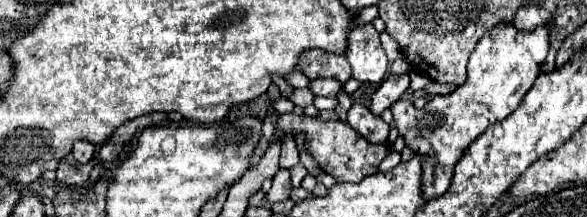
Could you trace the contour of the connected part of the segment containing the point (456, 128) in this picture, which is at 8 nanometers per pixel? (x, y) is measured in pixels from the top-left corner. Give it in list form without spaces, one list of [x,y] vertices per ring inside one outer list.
[[[502,23],[496,31],[484,35],[472,51],[466,67],[468,77],[462,87],[450,95],[432,97],[422,109],[416,109],[410,101],[396,101],[390,107],[406,147],[410,147],[414,155],[426,155],[422,167],[422,195],[426,199],[440,197],[450,187],[454,165],[478,135],[518,109],[524,93],[540,75],[546,53],[548,27],[536,27],[532,33],[522,33],[516,31],[512,23]]]

